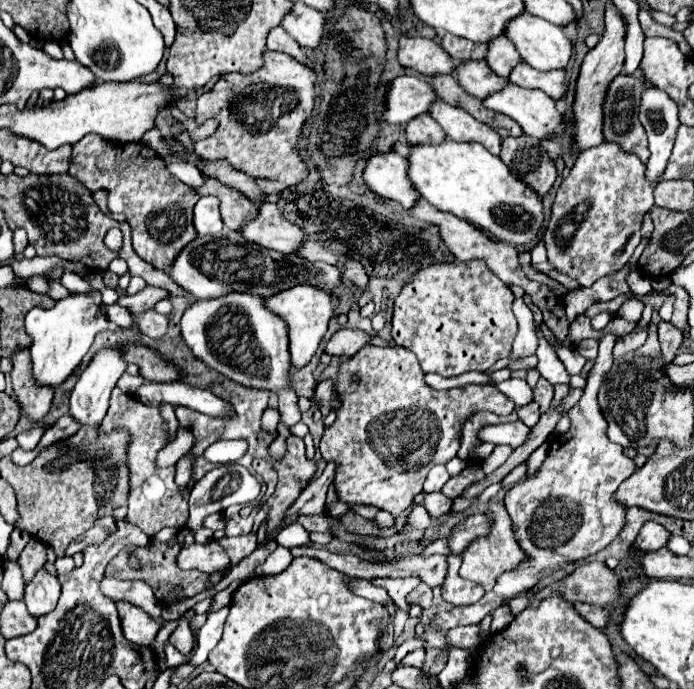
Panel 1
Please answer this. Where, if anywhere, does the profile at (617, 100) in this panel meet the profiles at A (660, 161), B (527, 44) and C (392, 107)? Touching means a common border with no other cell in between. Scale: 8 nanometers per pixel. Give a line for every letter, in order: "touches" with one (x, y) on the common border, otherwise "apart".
A: touches (643, 125)
B: apart
C: apart

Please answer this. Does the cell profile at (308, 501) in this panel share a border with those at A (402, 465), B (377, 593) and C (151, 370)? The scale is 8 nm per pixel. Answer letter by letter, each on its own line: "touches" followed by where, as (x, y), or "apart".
A: touches (335, 469)
B: apart
C: apart

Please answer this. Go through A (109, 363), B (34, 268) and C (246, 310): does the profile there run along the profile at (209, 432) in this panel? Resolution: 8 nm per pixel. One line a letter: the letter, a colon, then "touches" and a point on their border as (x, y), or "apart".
A: apart
B: apart
C: touches (247, 386)

